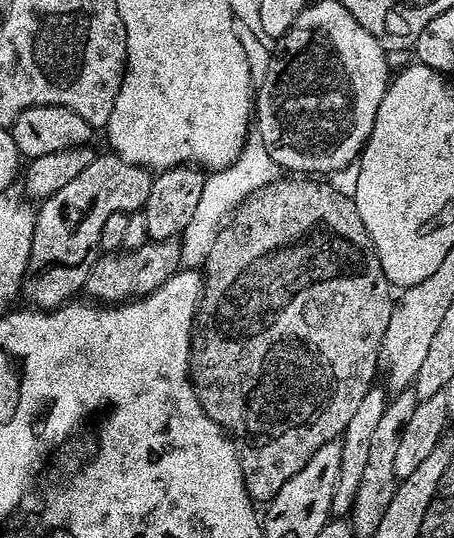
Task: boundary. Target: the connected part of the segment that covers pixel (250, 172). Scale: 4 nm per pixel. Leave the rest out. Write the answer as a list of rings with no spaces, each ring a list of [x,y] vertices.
[[[257,134],[248,135],[243,144],[241,154],[227,168],[212,171],[203,181],[201,199],[197,201],[197,210],[193,210],[193,218],[189,226],[185,226],[181,243],[178,245],[178,263],[183,266],[199,266],[205,259],[207,247],[214,242],[221,225],[228,219],[235,207],[246,200],[259,188],[280,179],[281,169],[273,162],[269,150],[261,142]]]

